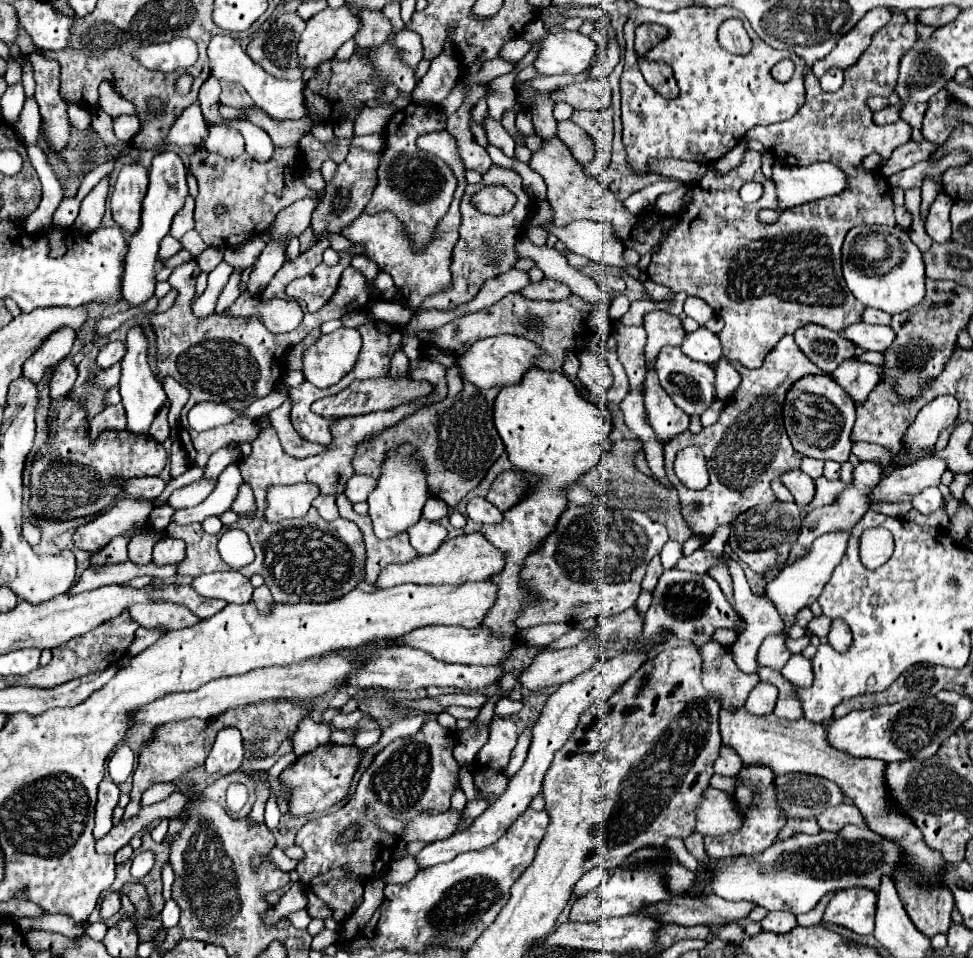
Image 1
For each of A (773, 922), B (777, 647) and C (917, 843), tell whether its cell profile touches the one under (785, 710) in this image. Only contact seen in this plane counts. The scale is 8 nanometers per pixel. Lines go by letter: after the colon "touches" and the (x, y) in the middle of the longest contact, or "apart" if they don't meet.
A: apart
B: touches (770, 668)
C: touches (786, 718)

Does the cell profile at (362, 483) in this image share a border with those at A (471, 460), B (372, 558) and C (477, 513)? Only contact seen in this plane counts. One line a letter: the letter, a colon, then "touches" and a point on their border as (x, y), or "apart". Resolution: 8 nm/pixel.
A: touches (366, 475)
B: touches (347, 498)
C: apart

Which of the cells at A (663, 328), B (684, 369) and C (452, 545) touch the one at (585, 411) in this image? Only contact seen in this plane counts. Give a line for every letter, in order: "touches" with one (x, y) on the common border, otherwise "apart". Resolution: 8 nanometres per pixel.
A: apart
B: apart
C: touches (495, 547)

